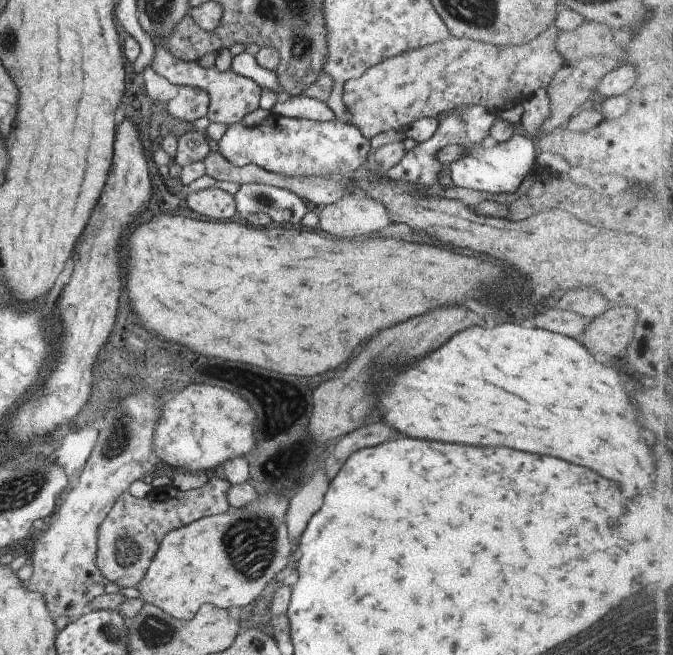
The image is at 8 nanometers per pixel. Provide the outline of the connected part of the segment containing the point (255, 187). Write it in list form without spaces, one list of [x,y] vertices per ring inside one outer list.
[[[261,183],[239,185],[233,196],[237,213],[267,214],[277,224],[297,224],[307,210],[291,191]]]

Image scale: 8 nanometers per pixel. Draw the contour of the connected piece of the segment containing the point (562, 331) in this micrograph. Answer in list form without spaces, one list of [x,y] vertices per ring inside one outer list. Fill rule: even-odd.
[[[547,310],[547,312],[533,318],[533,326],[545,328],[545,330],[551,330],[551,332],[559,332],[560,335],[571,337],[581,343],[582,332],[588,321],[581,316],[569,314],[569,312]]]

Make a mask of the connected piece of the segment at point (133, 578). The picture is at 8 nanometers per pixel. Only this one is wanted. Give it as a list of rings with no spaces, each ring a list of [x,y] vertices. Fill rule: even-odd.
[[[217,476],[192,491],[180,491],[172,486],[151,489],[143,498],[135,498],[127,491],[114,500],[113,506],[99,523],[96,534],[95,564],[105,582],[114,582],[120,589],[135,587],[159,548],[161,539],[169,531],[181,528],[201,517],[227,513],[225,499],[230,483]]]

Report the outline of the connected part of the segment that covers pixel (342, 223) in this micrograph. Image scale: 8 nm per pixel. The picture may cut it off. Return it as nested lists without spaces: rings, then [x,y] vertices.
[[[345,193],[319,212],[319,228],[339,238],[371,234],[392,223],[380,202],[358,193]]]

